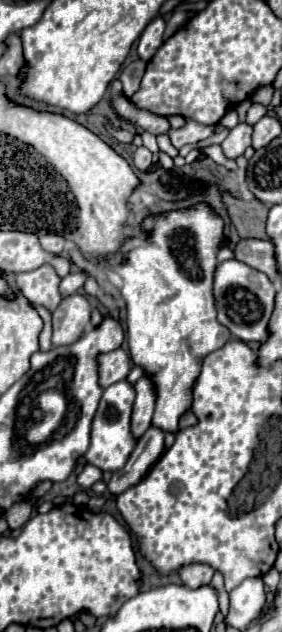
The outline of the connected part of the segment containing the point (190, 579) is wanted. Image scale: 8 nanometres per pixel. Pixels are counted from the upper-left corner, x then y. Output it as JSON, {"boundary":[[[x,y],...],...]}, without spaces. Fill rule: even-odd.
{"boundary":[[[194,562],[194,564],[182,566],[178,572],[180,572],[182,582],[184,582],[188,588],[198,588],[200,584],[208,584],[208,582],[210,582],[210,578],[212,578],[212,574],[214,574],[214,568],[208,566],[208,564],[198,564],[198,562]]]}

